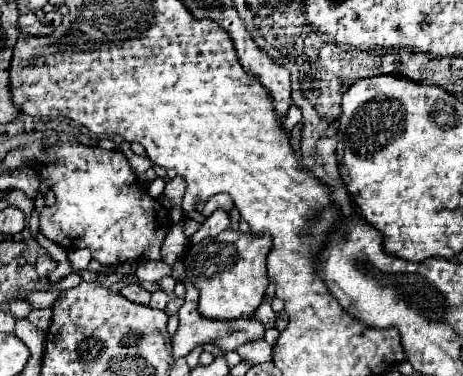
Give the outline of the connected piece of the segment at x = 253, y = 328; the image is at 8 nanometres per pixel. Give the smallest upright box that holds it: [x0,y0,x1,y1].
[172,282,264,358]

